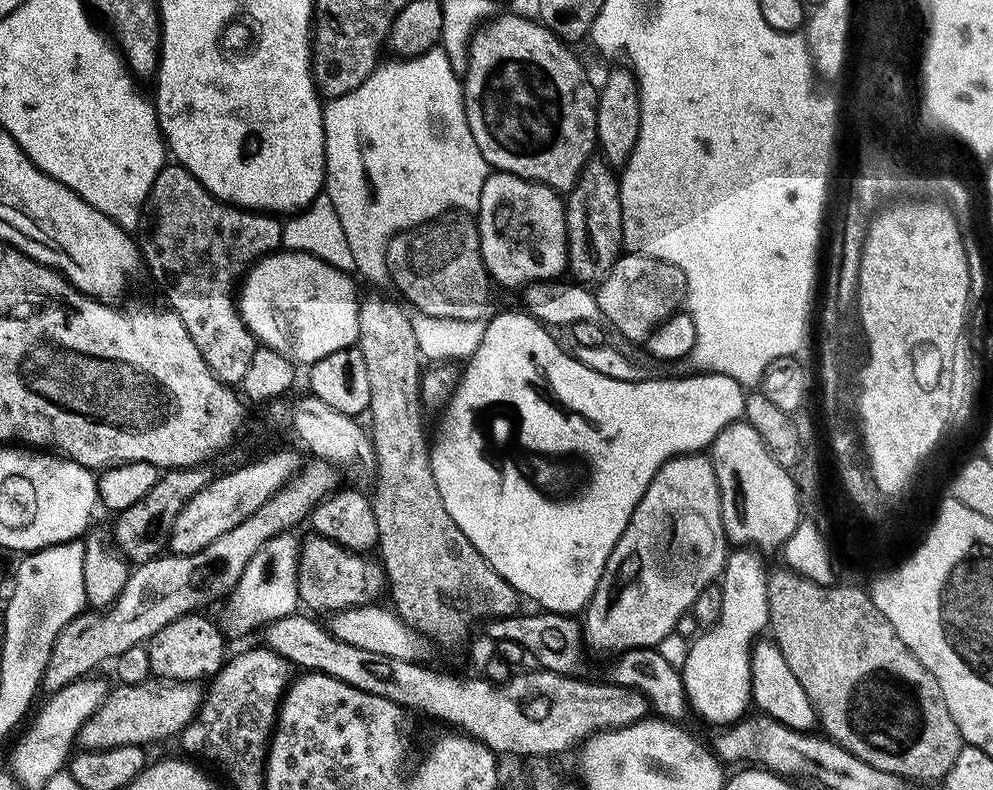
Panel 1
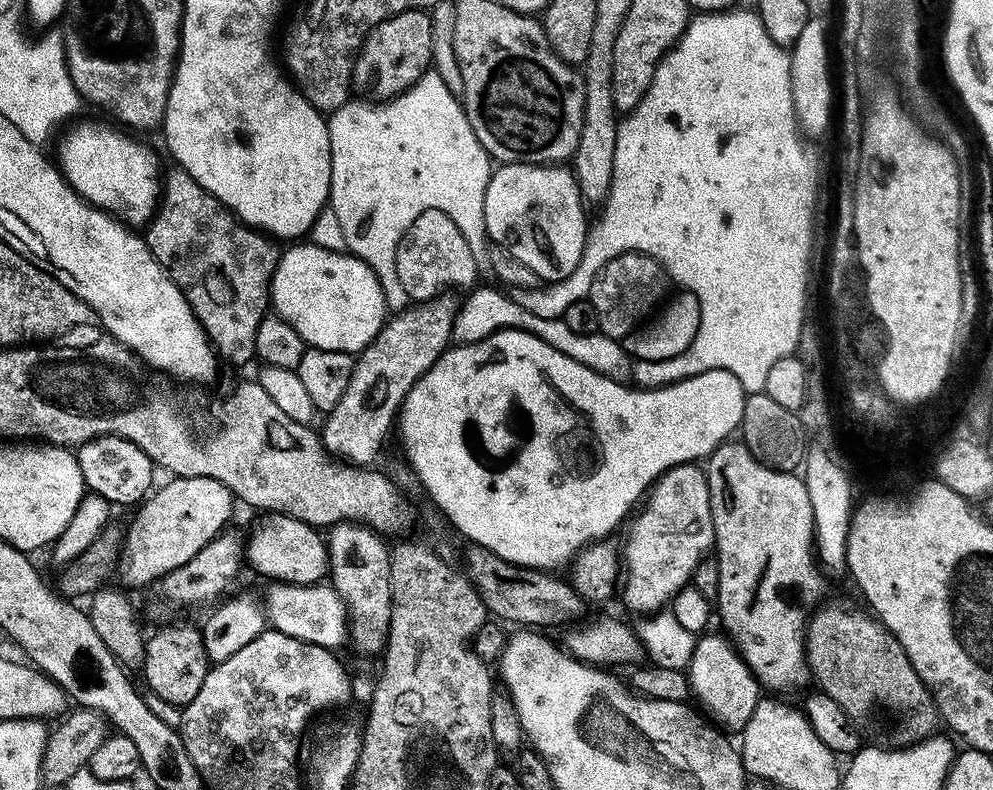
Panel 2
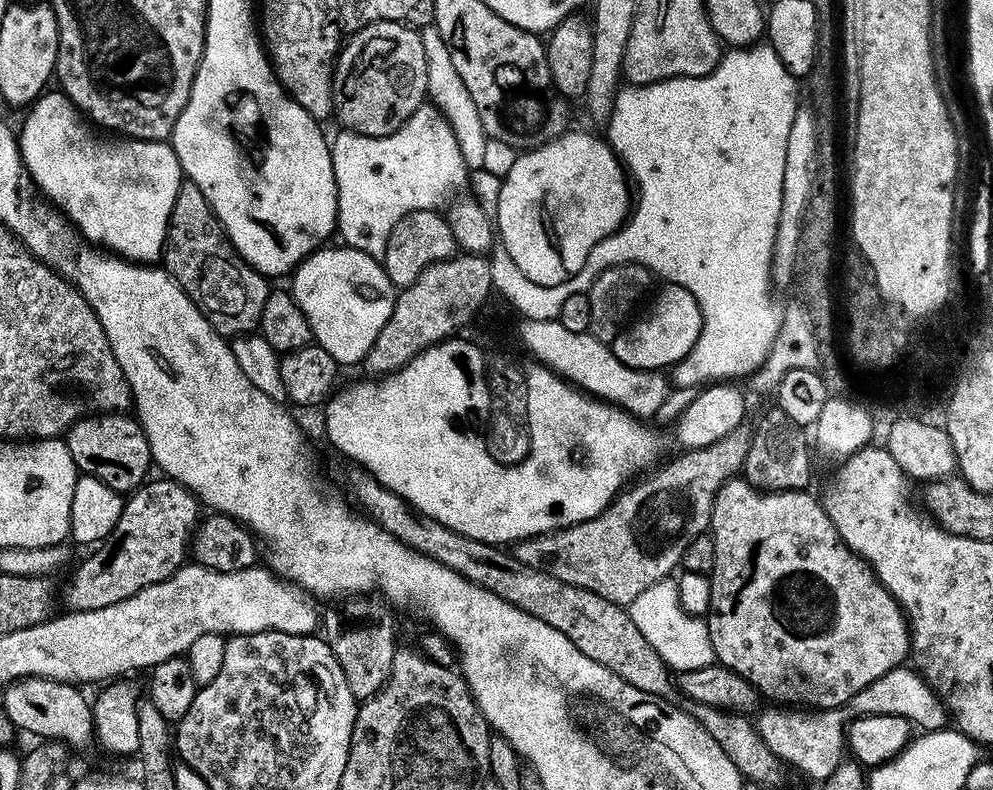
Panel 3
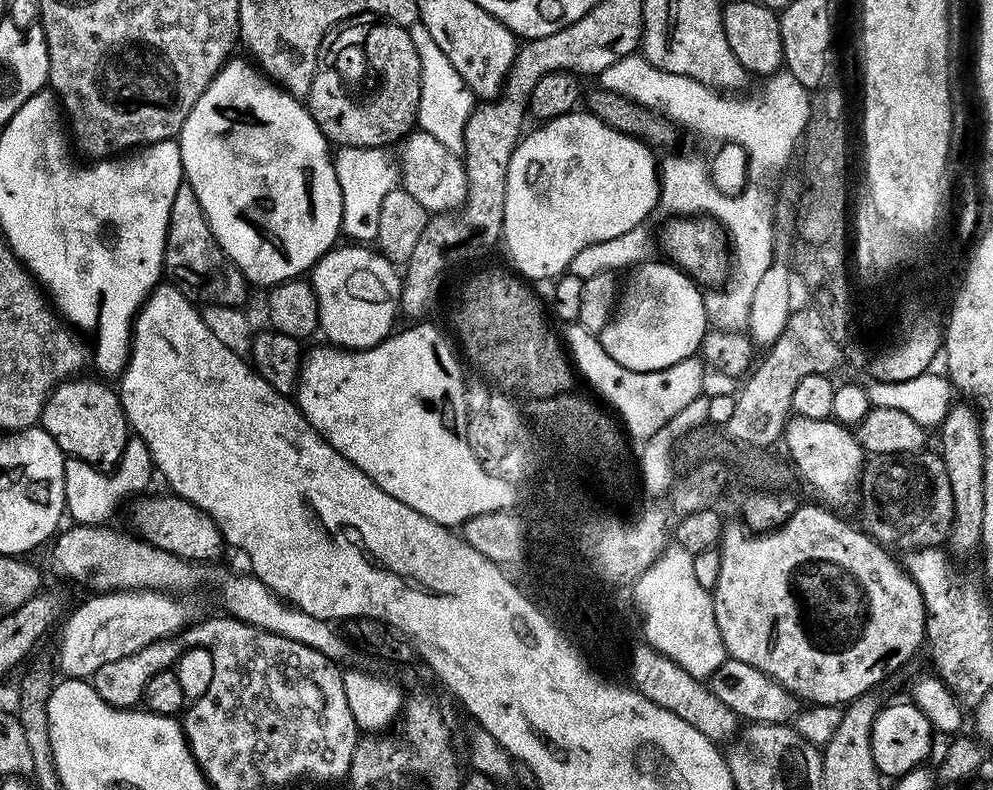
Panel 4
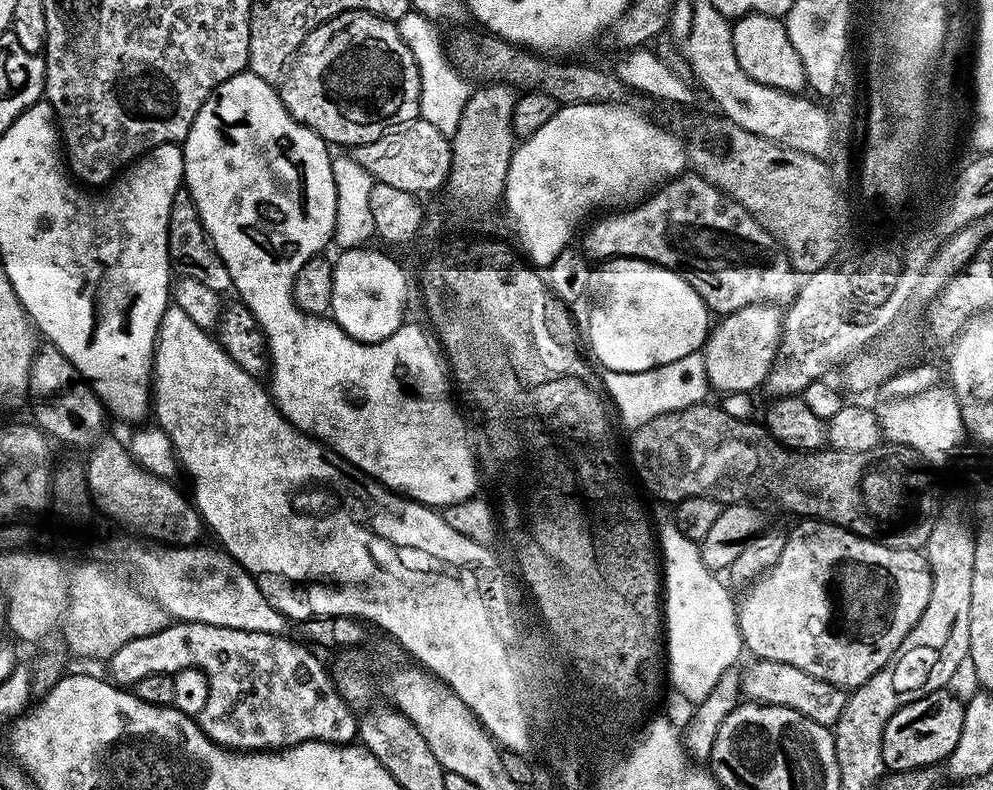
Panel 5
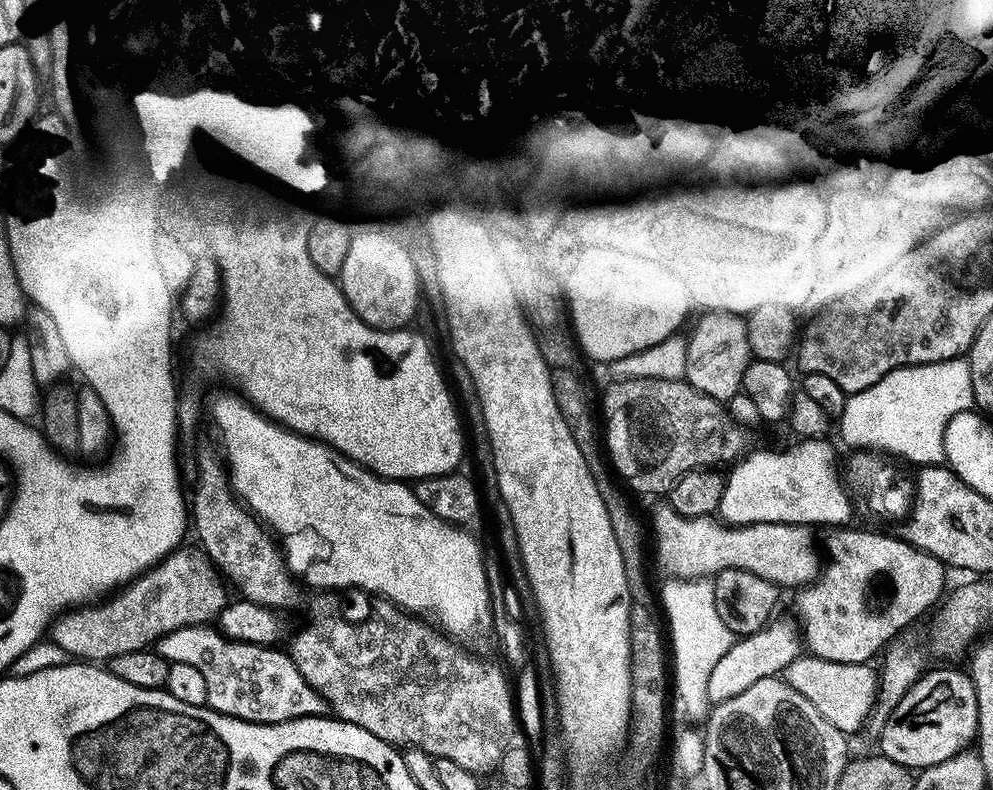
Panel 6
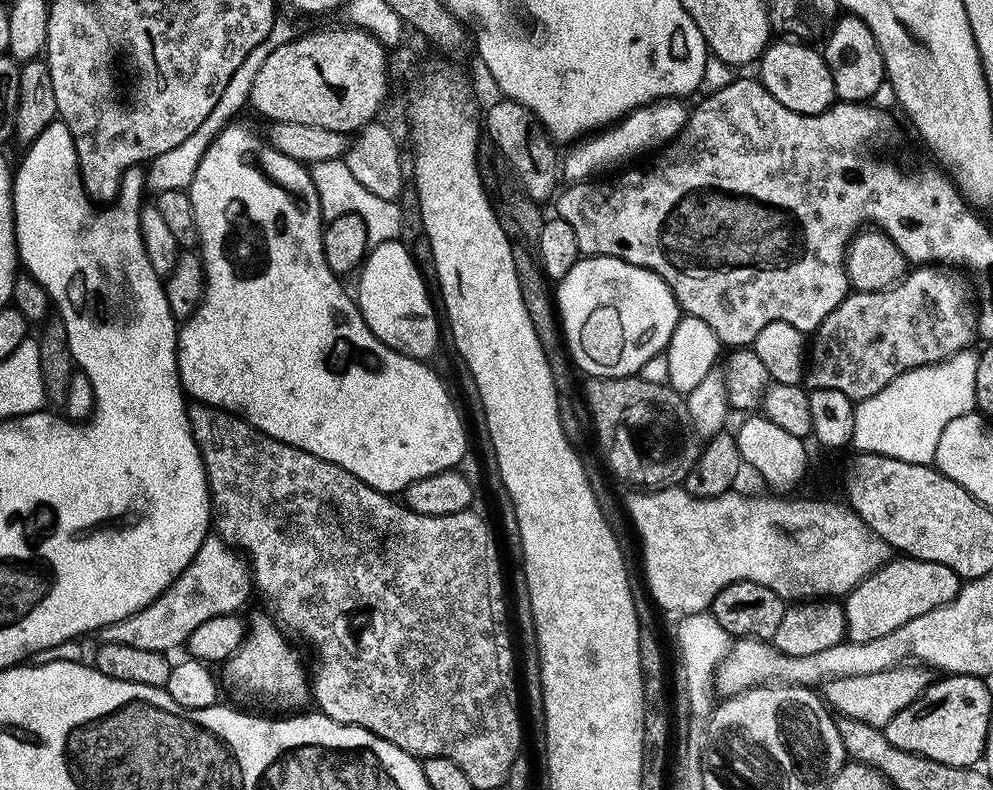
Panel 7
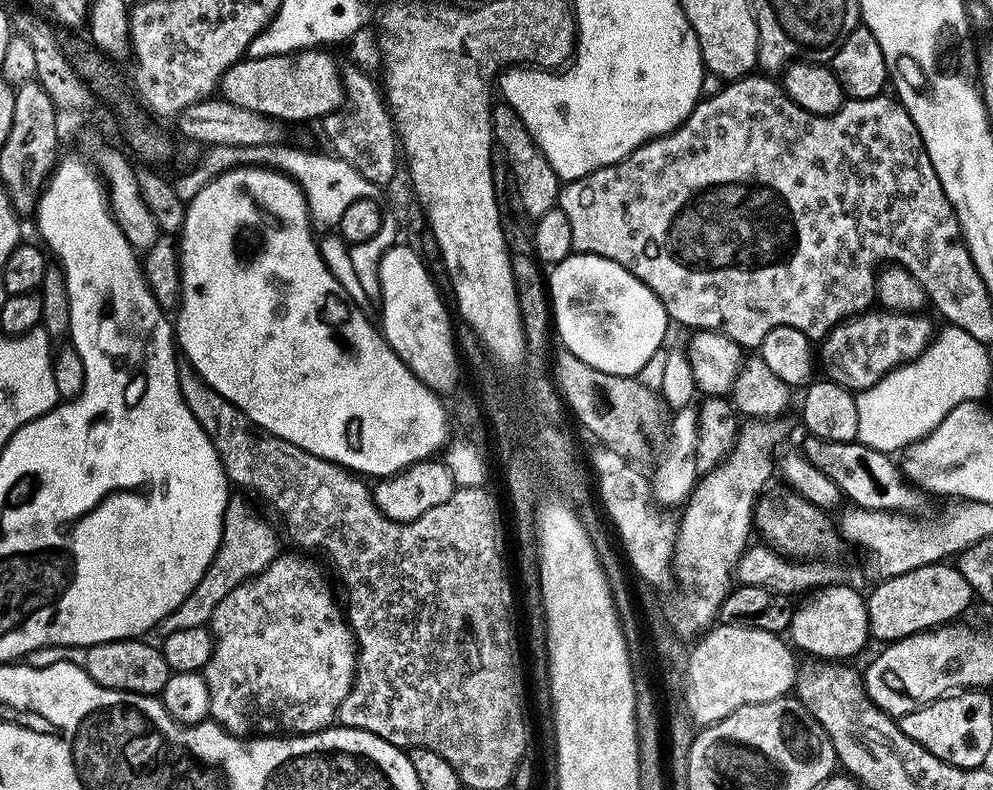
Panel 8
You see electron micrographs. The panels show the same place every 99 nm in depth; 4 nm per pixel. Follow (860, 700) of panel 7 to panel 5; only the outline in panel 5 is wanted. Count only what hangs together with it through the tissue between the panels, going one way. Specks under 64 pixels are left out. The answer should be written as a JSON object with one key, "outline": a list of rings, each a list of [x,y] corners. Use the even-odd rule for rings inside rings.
{"outline":[[[756,660],[748,669],[743,669],[740,691],[745,701],[790,706],[798,710],[798,714],[806,714],[806,718],[814,718],[814,722],[829,726],[838,722],[846,699],[845,689],[836,688],[825,680],[816,680],[810,674],[806,674],[806,670],[798,670],[798,666],[786,666],[786,662],[769,660]]]}

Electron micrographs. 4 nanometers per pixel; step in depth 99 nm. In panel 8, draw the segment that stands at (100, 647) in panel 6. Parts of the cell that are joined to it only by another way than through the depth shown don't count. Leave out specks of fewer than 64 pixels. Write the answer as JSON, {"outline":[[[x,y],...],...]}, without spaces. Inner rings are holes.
{"outline":[[[233,495],[224,511],[224,529],[220,545],[206,574],[200,579],[198,586],[194,586],[189,596],[166,619],[160,621],[159,631],[167,634],[207,625],[211,621],[212,611],[218,606],[218,602],[222,602],[222,598],[226,598],[226,594],[230,594],[230,590],[266,570],[266,566],[270,566],[270,562],[274,562],[276,557],[281,555],[280,540],[282,542],[281,533],[272,529],[270,521],[263,520],[242,497]]]}

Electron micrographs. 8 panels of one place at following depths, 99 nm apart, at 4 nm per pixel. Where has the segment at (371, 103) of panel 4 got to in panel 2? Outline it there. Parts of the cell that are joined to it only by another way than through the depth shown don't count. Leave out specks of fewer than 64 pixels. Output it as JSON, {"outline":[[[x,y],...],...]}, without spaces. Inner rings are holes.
{"outline":[[[412,9],[400,12],[384,20],[368,35],[353,68],[353,83],[358,87],[368,88],[377,96],[377,99],[392,99],[405,92],[414,82],[425,75],[433,63],[434,38],[432,30],[432,17],[423,9]]]}

